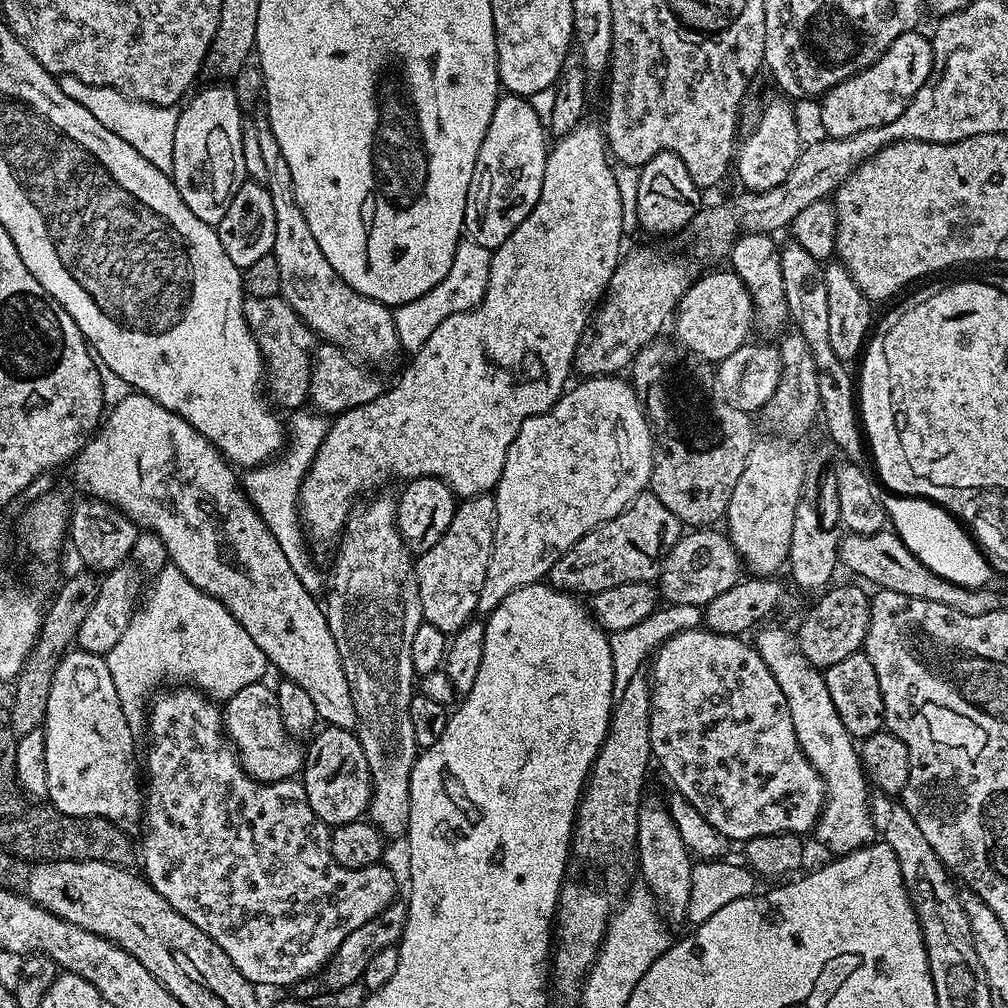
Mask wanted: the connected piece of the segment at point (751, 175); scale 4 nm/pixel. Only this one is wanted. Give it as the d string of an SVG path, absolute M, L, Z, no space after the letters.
M779 98L780 100L768 100L764 105L760 108L760 113L756 116L756 125L753 126L752 129L749 130L748 133L743 133L742 139L739 141L738 147L734 153L734 172L737 172L740 175L740 180L745 184L746 187L749 188L749 193L759 194L765 192L766 190L774 190L774 186L778 186L778 182L782 182L786 178L786 174L790 174L790 170L794 170L794 166L798 162L798 158L800 157L800 153L802 151L802 143L800 144L800 128L796 125L796 116L792 113L792 108L787 99Z

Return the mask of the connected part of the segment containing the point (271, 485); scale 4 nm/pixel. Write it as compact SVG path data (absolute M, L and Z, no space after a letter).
M308 406L289 411L287 416L286 443L279 455L255 469L256 493L251 493L250 499L256 506L256 513L266 522L270 534L274 534L282 554L286 554L286 562L290 562L294 574L298 574L302 586L316 594L320 588L320 572L308 557L309 545L300 518L300 487L318 454L318 446L322 446L326 438L330 420L325 413Z

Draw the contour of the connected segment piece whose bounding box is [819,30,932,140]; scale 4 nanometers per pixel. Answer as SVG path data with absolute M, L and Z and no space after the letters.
M920 30L902 33L871 66L838 82L824 93L820 104L823 135L833 140L858 134L878 126L886 126L906 110L920 87L932 73L932 41Z

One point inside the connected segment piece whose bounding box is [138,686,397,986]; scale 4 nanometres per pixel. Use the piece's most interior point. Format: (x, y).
(249, 863)

